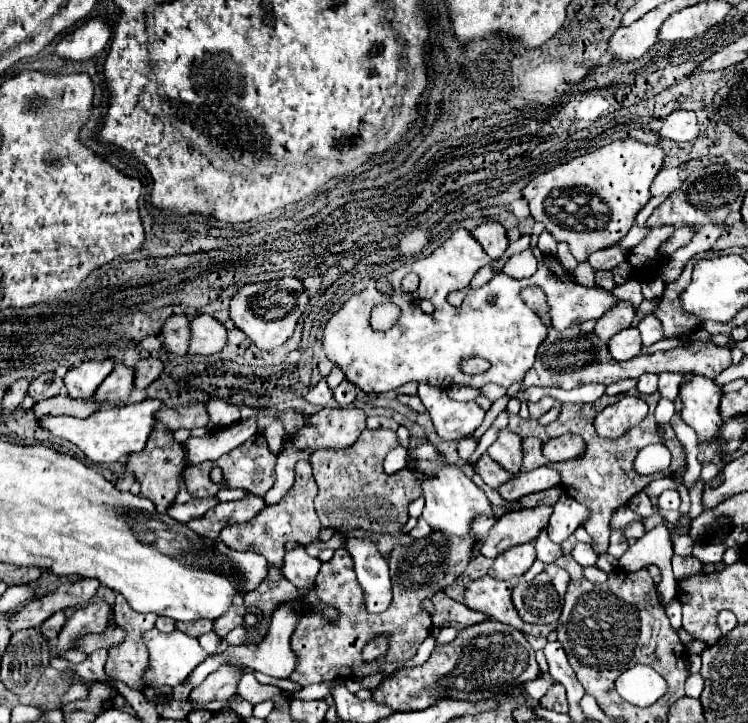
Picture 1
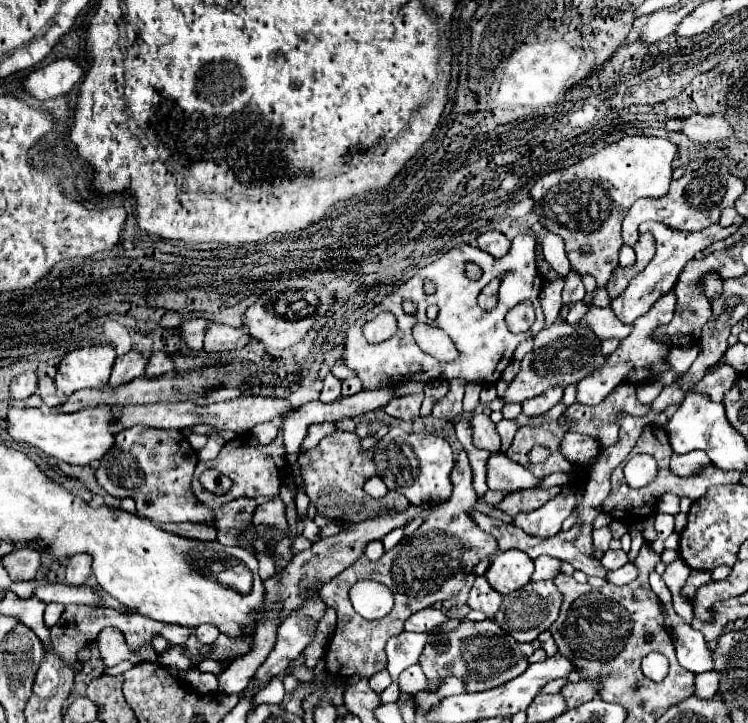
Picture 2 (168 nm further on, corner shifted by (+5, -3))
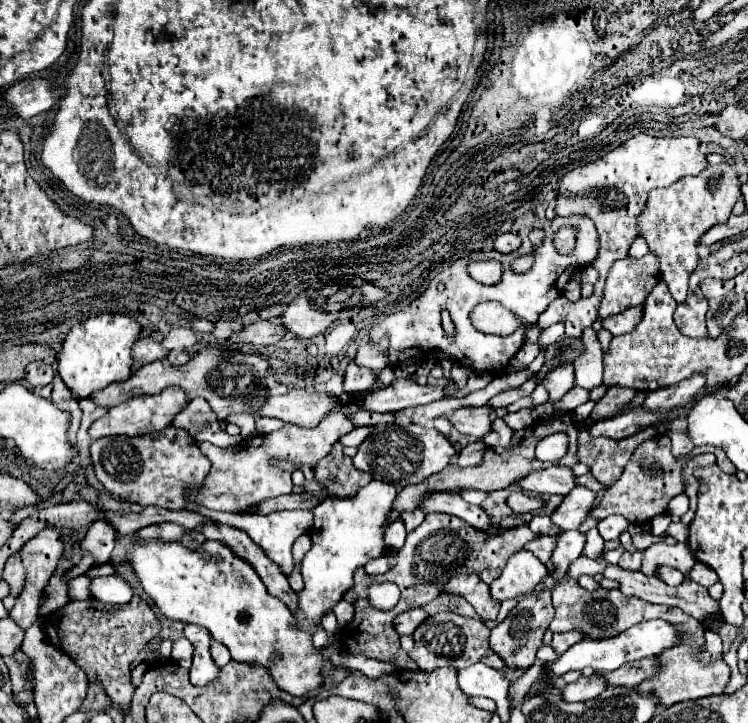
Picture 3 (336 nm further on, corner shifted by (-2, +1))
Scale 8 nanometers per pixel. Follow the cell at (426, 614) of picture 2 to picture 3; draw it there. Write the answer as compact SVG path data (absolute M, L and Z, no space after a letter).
M421 607L399 613L399 617L395 617L395 631L399 635L411 635L425 619L427 619L427 613Z

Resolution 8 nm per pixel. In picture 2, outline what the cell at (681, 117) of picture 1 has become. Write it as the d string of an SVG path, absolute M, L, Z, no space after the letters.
M692 115L688 119L682 119L682 129L680 129L690 141L696 143L710 143L710 141L720 141L732 135L730 123L726 123L720 115L712 117L702 117L702 115Z

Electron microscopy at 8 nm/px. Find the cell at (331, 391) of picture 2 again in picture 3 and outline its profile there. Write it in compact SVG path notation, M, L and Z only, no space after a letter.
M349 363L347 371L345 371L343 391L345 393L363 393L363 391L371 391L371 389L377 389L377 373L373 369Z

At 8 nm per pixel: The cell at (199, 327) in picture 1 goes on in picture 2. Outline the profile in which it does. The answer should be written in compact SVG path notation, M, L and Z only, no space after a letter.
M210 321L206 327L206 335L204 335L204 349L206 353L222 353L222 351L230 351L230 349L240 349L244 347L252 337L248 335L248 331L244 327L236 329L236 327L228 327L228 325L220 325Z

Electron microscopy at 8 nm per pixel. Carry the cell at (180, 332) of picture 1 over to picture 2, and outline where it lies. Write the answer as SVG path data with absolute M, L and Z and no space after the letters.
M188 319L178 327L178 335L188 345L188 349L192 349L192 351L202 349L206 325L208 325L206 319Z

